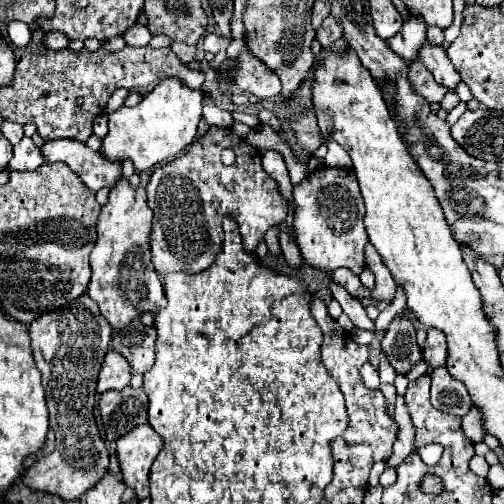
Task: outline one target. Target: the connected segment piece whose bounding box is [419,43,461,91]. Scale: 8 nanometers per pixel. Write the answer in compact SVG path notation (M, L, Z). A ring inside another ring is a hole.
M425 43L419 49L419 59L433 73L435 81L439 85L445 85L449 91L455 91L455 87L461 83L461 77L459 77L457 69L453 67L453 63L449 61L449 57L447 57L443 47L435 47L435 45Z

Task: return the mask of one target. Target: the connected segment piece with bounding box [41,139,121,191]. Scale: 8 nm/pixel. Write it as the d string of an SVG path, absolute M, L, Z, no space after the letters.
M69 139L47 141L41 147L41 153L47 161L63 161L67 163L83 183L93 189L113 189L121 177L121 165L105 161L97 151L89 149L86 144Z

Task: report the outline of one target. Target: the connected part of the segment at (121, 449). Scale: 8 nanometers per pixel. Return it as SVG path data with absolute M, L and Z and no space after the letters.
M139 425L117 439L117 459L123 481L135 489L137 499L149 497L149 469L163 449L163 439L149 425Z

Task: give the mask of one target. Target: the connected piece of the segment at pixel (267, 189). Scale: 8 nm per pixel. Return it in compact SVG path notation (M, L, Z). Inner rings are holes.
M209 127L201 139L187 147L187 153L155 169L147 185L147 205L153 211L153 267L161 283L167 273L199 273L215 261L219 243L223 243L221 221L225 215L237 221L247 253L255 251L269 227L287 217L287 203L277 191L277 183L263 171L261 153L225 127ZM225 147L237 153L237 161L229 167L219 159Z

